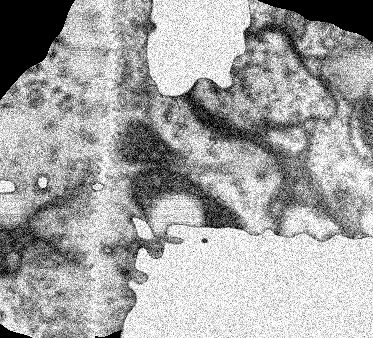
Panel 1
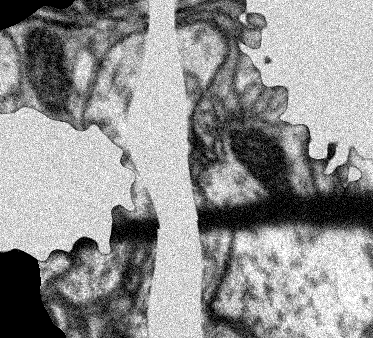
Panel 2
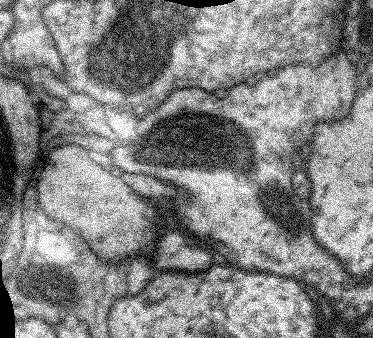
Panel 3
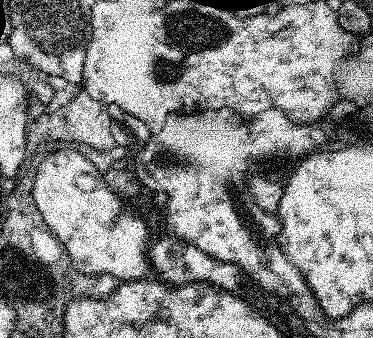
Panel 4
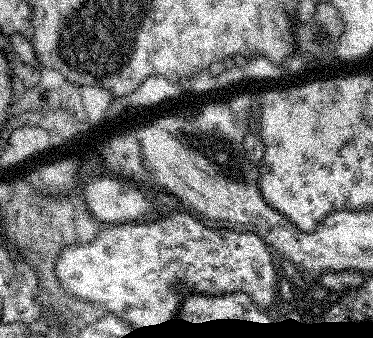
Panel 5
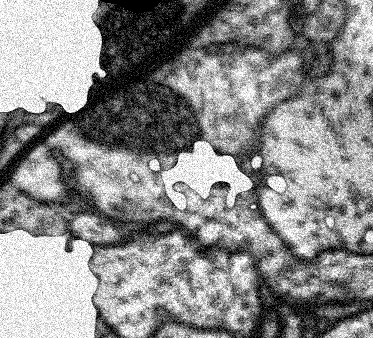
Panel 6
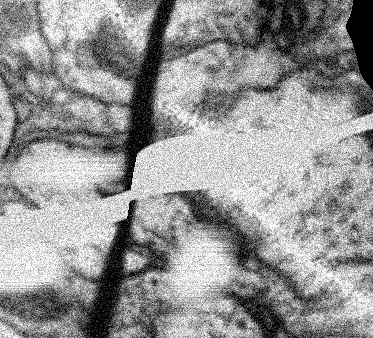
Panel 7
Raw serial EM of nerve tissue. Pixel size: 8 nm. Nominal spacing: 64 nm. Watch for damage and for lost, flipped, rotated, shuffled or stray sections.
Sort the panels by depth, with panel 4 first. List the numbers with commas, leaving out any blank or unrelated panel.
4, 2, 7, 3, 5, 6, 1

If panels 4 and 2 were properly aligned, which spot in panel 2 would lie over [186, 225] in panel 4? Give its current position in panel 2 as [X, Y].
[217, 188]

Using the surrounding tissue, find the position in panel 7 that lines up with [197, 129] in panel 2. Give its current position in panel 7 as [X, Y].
[112, 187]

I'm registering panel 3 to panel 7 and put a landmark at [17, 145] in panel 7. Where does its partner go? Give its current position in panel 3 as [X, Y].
[45, 160]

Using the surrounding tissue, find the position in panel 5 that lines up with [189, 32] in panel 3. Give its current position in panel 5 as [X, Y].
[155, 12]

